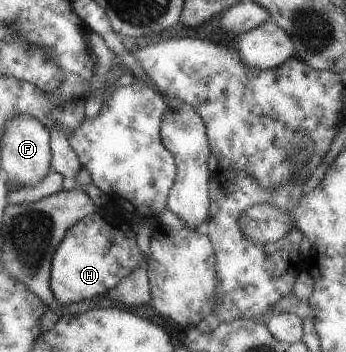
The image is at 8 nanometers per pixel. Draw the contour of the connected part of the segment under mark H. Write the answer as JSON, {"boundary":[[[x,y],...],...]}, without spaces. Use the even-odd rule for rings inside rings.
{"boundary":[[[96,211],[70,227],[58,244],[50,274],[53,296],[64,306],[106,295],[136,269],[141,258],[132,227],[111,225]]]}

